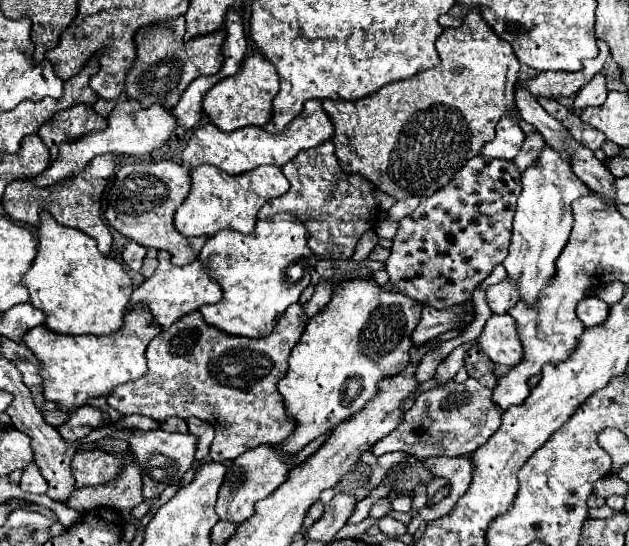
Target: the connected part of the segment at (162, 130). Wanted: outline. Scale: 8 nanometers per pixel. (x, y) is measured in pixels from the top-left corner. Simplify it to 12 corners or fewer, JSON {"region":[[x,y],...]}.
{"region":[[117,101],[105,131],[61,143],[33,177],[39,187],[79,173],[103,153],[151,153],[173,135],[161,105]]}

